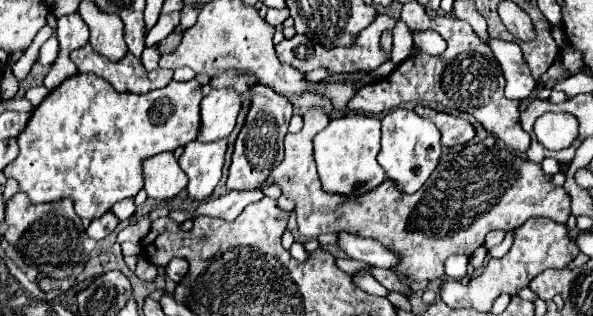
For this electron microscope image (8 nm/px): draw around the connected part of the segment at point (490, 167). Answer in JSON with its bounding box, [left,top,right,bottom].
[270,108,570,282]

